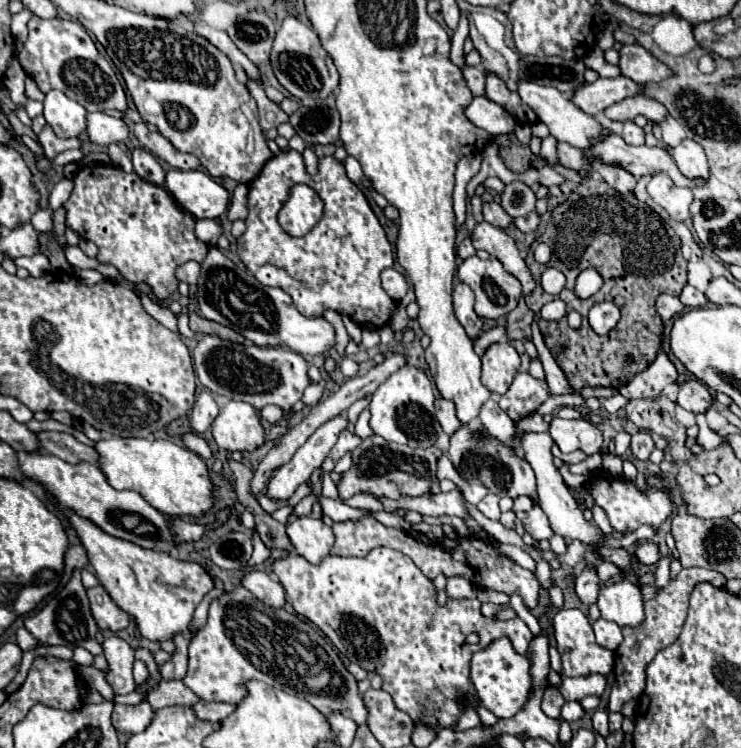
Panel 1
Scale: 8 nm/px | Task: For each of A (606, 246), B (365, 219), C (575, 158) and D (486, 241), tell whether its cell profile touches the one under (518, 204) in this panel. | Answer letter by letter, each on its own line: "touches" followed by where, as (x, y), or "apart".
A: apart
B: apart
C: apart
D: apart

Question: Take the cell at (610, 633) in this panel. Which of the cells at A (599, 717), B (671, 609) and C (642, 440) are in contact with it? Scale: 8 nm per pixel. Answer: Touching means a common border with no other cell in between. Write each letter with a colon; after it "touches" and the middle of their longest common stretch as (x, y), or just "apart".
A: apart
B: touches (621, 641)
C: apart

